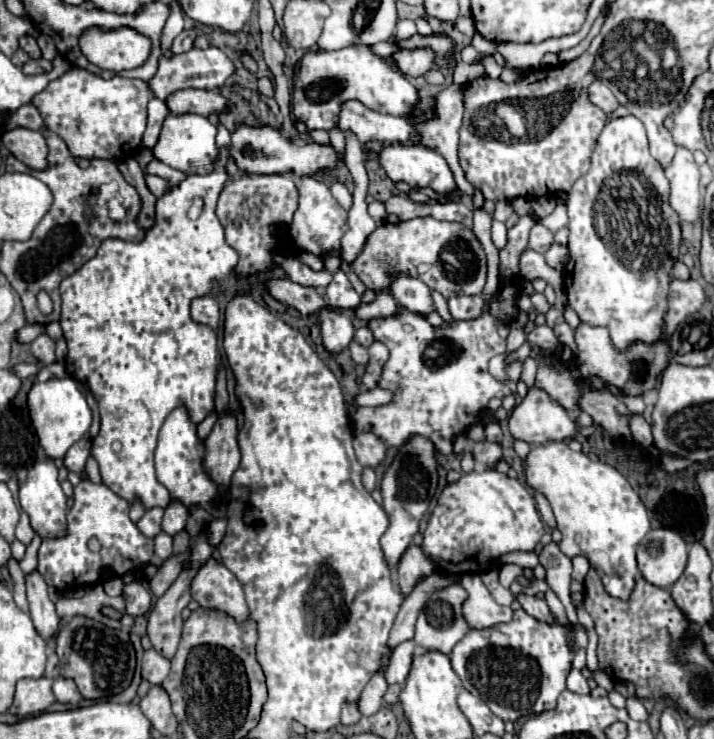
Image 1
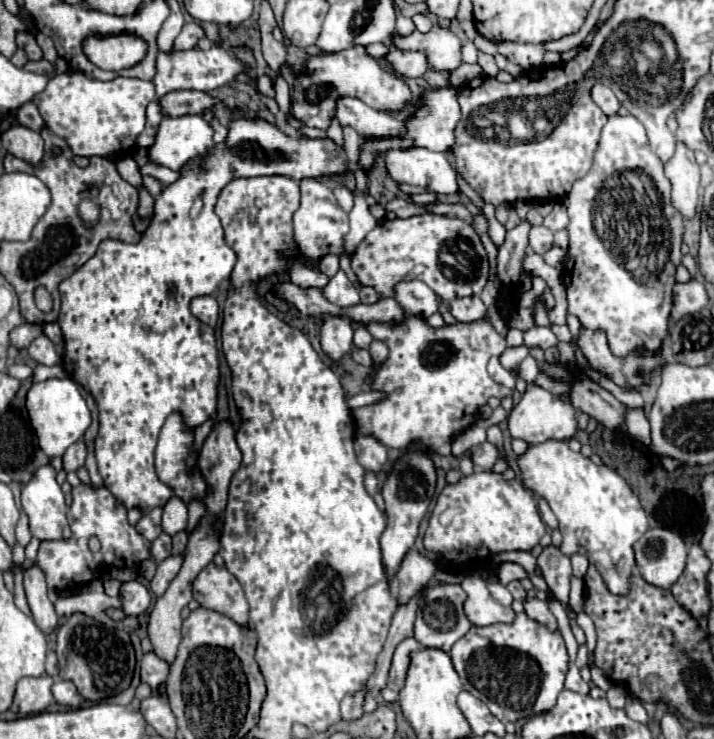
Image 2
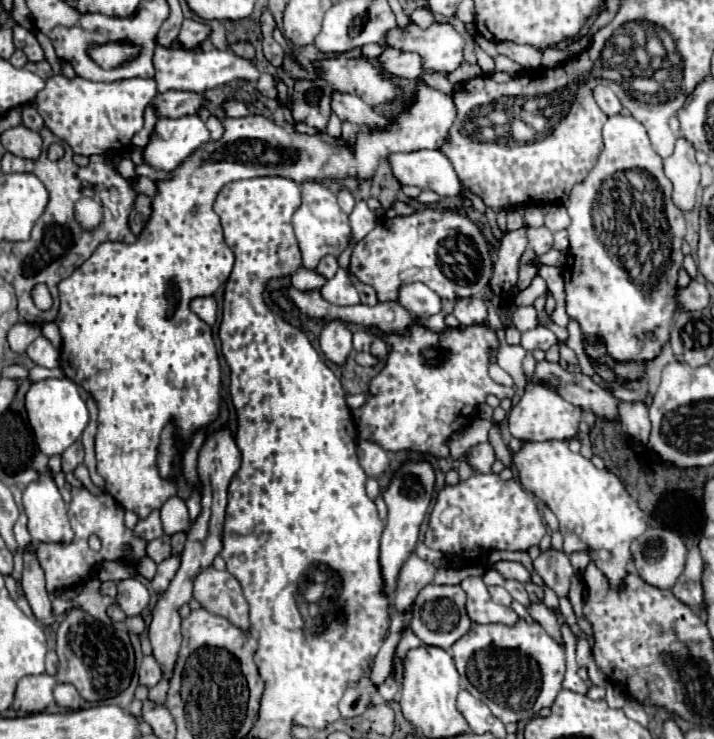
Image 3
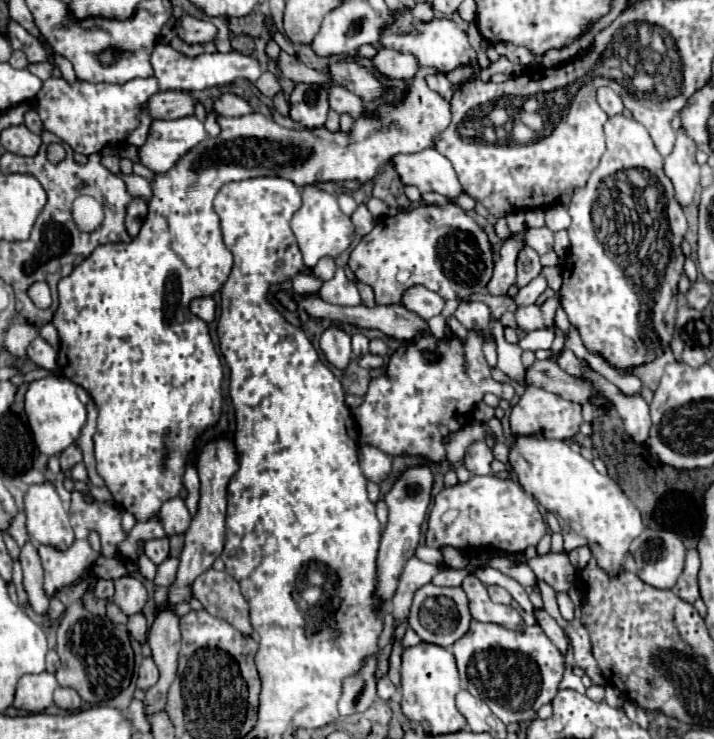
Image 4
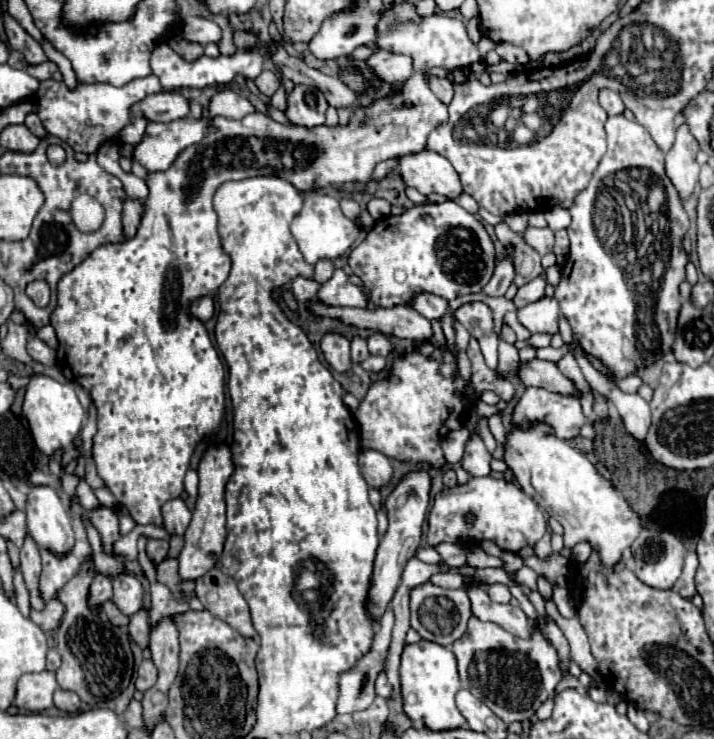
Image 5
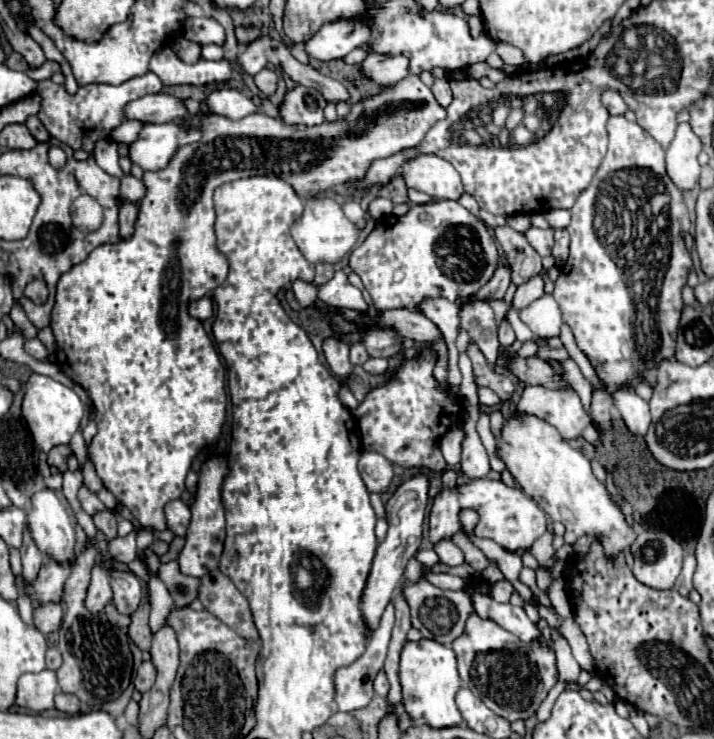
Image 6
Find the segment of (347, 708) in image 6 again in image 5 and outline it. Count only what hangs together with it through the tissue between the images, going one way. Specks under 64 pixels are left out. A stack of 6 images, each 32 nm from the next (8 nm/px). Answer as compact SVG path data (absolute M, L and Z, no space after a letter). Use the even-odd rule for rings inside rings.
M388 608L382 618L378 632L374 632L374 644L370 646L370 652L350 668L350 672L342 672L338 678L338 712L340 714L350 714L356 710L364 710L372 704L376 698L374 694L374 680L378 672L384 668L386 652L390 646L390 634L394 626L394 612Z

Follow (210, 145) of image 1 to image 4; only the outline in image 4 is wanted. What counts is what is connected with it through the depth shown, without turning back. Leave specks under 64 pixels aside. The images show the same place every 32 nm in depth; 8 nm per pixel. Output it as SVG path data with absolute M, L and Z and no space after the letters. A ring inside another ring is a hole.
M194 116L168 122L156 120L154 128L150 128L150 136L146 136L146 144L138 148L138 158L152 172L166 172L180 160L180 156L206 138L208 132L204 122Z

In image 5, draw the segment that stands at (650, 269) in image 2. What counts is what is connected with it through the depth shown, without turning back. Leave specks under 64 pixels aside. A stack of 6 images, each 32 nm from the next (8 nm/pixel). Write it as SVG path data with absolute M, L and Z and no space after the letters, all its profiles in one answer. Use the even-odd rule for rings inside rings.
M610 116L606 122L606 134L608 152L590 184L576 196L570 208L570 256L562 268L554 296L564 318L572 326L580 348L604 364L612 374L610 380L622 380L636 374L638 368L646 368L672 352L680 312L680 284L686 280L686 264L690 262L690 256L682 248L690 222L678 190L664 172L664 152L654 144L646 128L624 116ZM636 184L644 184L648 194L638 194ZM628 260L636 260L636 290L626 278Z

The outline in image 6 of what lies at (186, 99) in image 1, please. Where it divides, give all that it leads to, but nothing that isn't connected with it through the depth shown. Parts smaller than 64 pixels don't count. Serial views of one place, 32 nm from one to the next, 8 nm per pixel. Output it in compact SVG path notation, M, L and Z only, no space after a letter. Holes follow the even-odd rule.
M150 94L126 104L128 120L142 120L142 124L174 122L188 114L182 100L170 94Z

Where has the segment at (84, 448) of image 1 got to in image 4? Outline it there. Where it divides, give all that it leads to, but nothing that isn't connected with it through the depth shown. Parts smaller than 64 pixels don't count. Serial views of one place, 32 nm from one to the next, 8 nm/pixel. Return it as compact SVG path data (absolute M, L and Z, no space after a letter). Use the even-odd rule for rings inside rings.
M72 444L70 448L66 448L66 452L60 454L60 466L62 466L62 470L70 470L80 460L82 460L82 452L80 452L78 444Z

